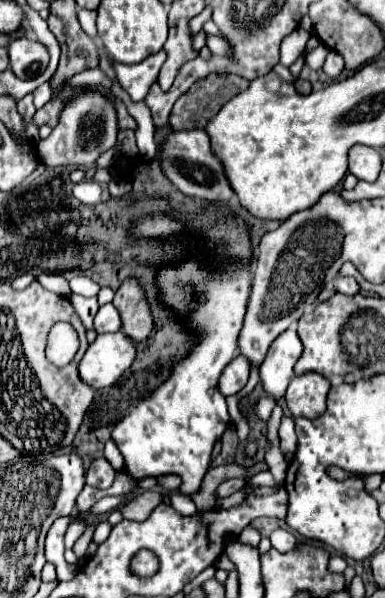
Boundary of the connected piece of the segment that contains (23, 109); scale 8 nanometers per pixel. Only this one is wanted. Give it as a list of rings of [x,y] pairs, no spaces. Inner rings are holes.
[[[33,93],[25,95],[23,99],[17,101],[17,109],[19,113],[25,117],[25,121],[31,121],[31,115],[35,113],[35,105],[33,105]]]

